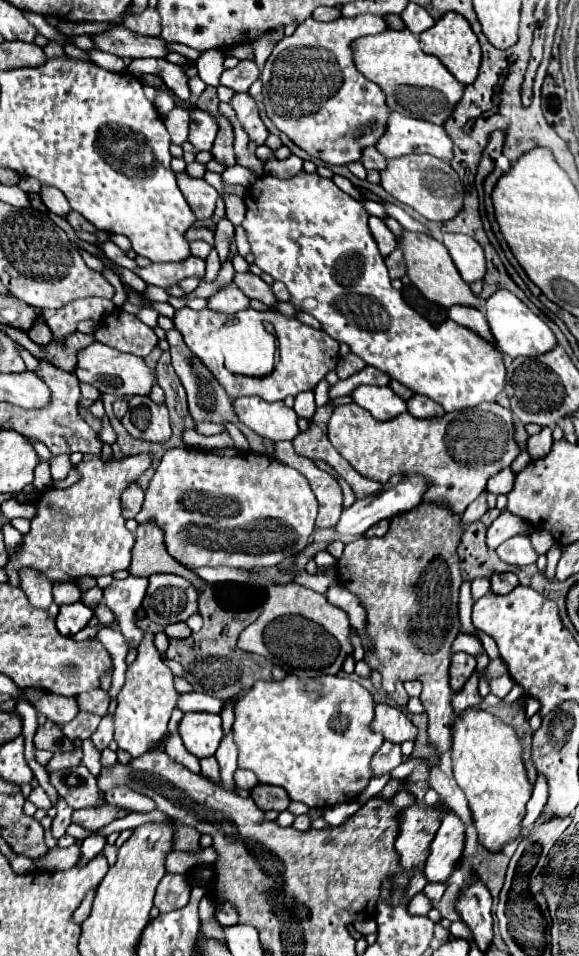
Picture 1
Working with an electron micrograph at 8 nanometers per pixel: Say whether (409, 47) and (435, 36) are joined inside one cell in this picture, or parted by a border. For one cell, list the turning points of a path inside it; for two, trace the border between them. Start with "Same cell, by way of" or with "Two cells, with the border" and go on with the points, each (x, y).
Two cells, with the border (419, 36), (422, 51), (437, 57), (437, 60), (440, 60), (440, 63), (465, 86)

